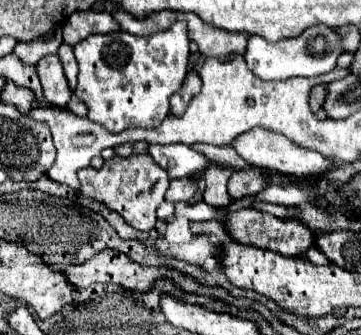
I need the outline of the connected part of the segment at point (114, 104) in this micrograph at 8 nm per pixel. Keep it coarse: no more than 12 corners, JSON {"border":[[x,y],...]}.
{"border":[[187,26],[91,34],[75,94],[111,132],[155,128],[183,84]]}

